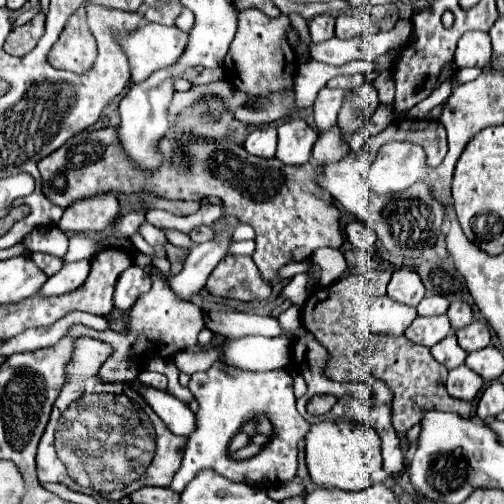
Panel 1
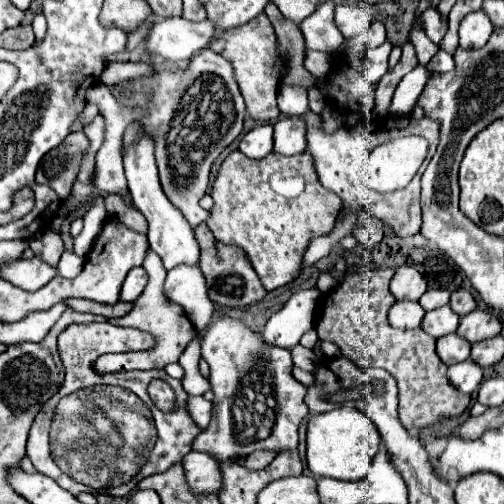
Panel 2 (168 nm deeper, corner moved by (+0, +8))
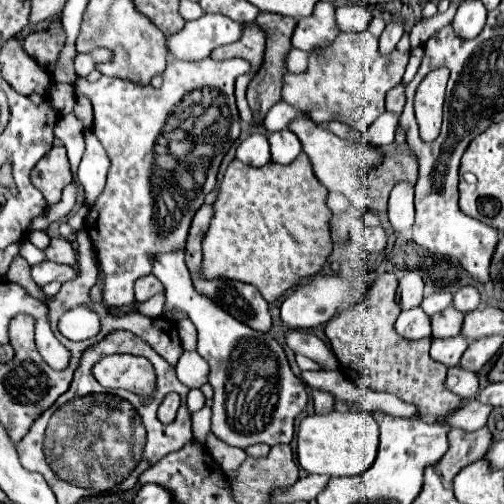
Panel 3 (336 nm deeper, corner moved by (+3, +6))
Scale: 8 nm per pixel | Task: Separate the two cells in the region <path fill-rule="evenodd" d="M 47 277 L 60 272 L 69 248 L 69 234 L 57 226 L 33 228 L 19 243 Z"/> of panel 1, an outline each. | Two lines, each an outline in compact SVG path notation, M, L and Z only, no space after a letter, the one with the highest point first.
M57 226L33 228L19 243L28 255L43 255L63 258L69 248L69 234Z
M41 253L31 254L29 257L34 261L34 264L40 268L41 272L46 274L47 277L60 272L65 263L63 258L57 258L56 256L51 255L43 255Z

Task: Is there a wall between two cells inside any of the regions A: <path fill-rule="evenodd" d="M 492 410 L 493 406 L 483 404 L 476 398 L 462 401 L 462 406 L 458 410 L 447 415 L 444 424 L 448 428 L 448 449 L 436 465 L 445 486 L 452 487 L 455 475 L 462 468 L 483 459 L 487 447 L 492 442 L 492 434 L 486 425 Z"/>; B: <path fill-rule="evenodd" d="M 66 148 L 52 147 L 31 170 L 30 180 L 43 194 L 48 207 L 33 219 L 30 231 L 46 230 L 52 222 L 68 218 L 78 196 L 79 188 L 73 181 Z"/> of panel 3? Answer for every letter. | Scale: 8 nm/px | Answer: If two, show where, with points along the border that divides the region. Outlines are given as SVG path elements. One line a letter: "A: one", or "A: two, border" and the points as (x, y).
A: two, border (486, 425), (482, 425), (474, 430), (460, 429), (454, 426), (448, 428)
B: two, border (72, 181), (61, 191), (59, 201), (48, 205)

